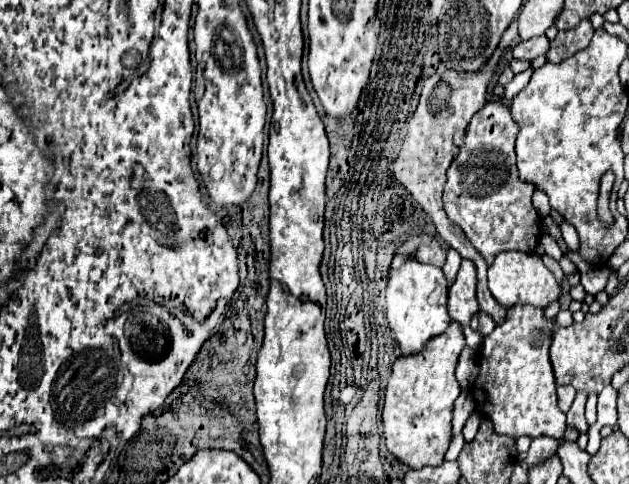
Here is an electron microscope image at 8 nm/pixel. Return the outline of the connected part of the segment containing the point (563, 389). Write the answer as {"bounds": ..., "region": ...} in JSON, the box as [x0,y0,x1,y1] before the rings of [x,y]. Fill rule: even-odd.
{"bounds":[557,385,575,413],"region":[[[557,385],[557,395],[559,395],[559,409],[567,413],[575,399],[575,389],[571,385]]]}

